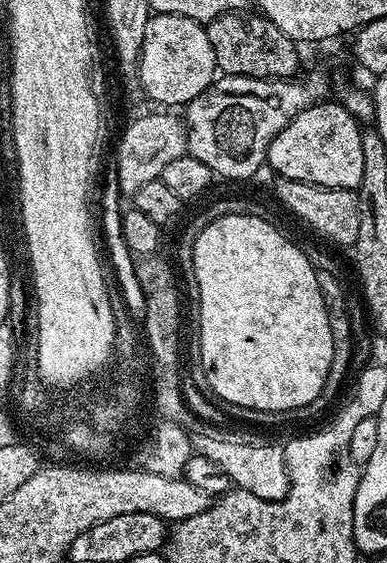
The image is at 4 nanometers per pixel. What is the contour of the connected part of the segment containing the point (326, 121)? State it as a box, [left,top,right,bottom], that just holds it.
[265,99,364,190]

